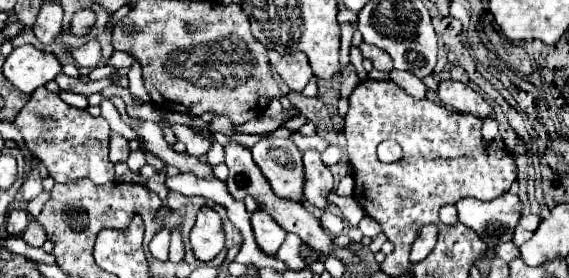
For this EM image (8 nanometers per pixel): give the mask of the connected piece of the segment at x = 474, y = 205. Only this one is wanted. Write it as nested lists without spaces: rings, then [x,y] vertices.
[[[506,193],[492,201],[460,199],[456,203],[458,221],[474,229],[488,247],[512,241],[514,229],[520,221],[522,203],[518,195]]]

